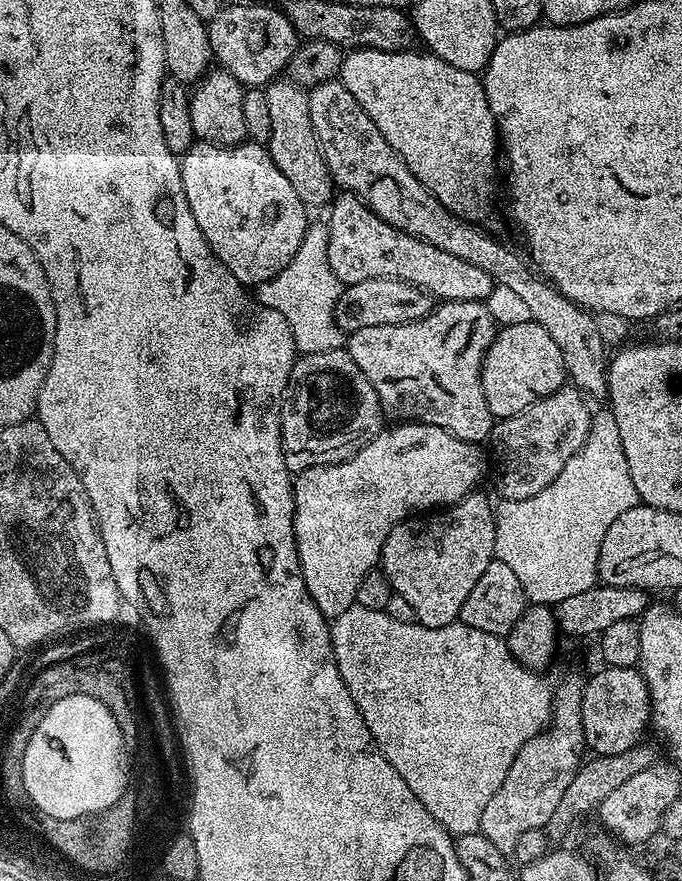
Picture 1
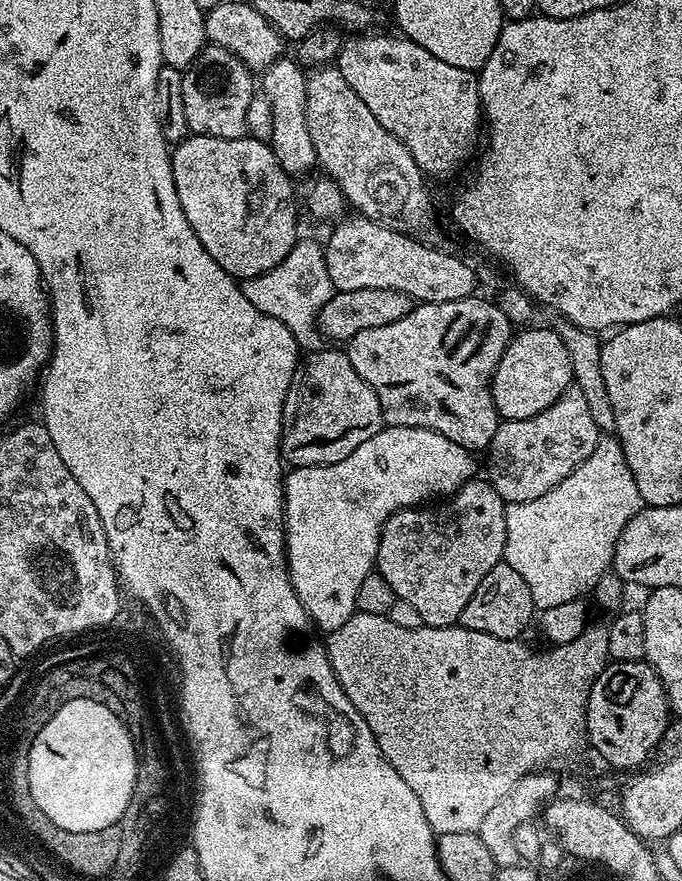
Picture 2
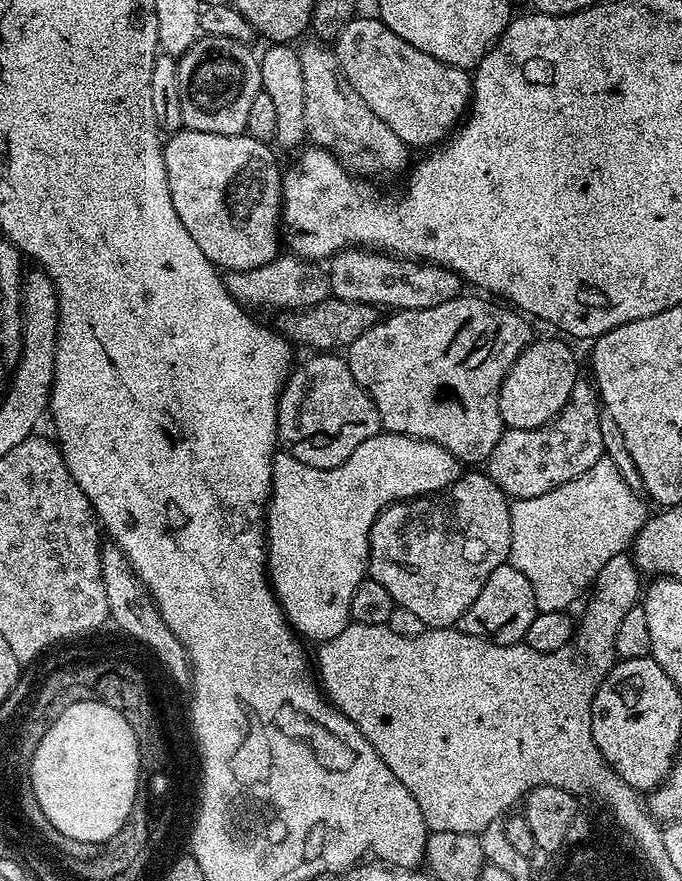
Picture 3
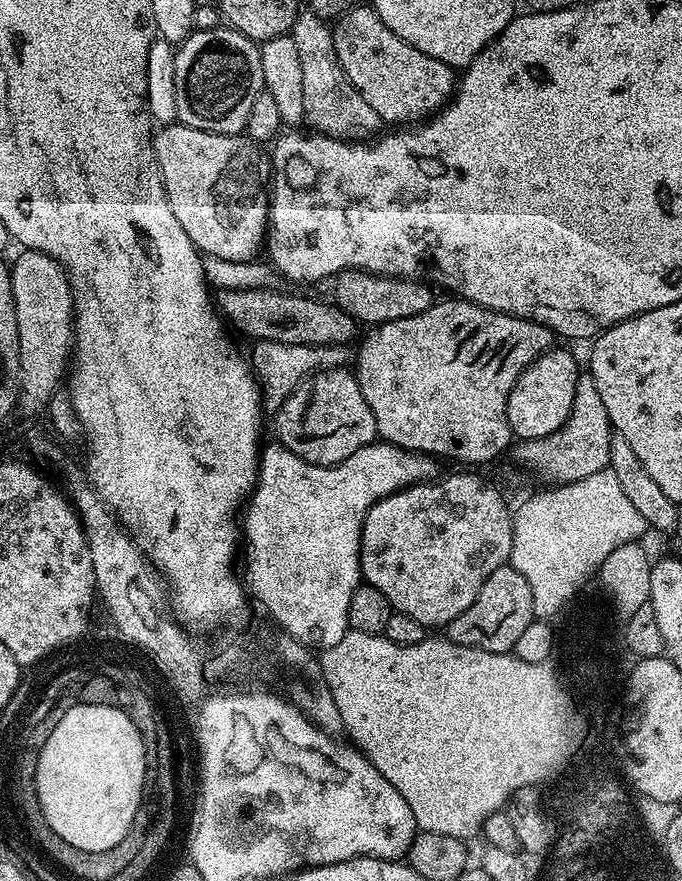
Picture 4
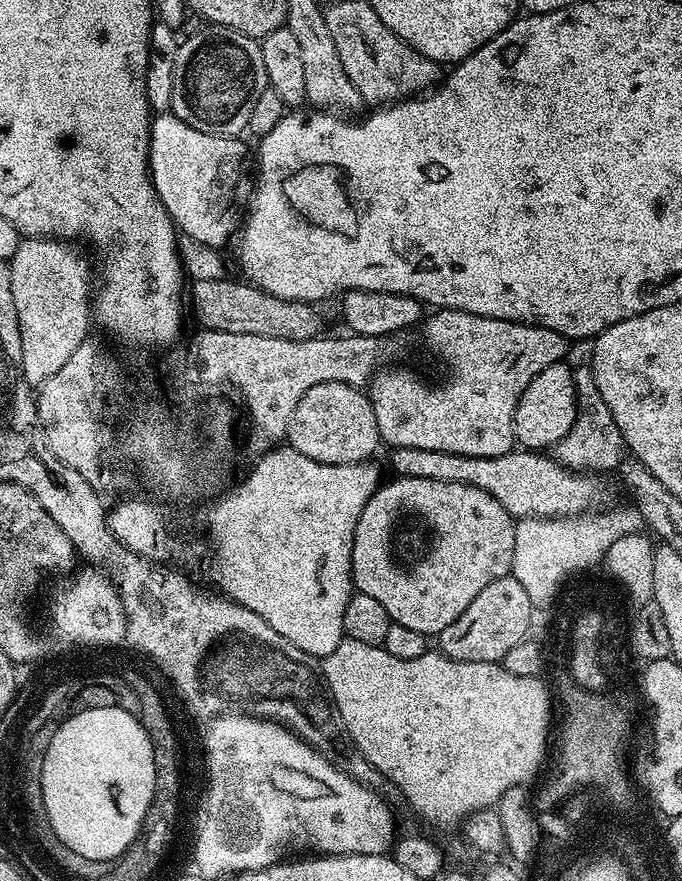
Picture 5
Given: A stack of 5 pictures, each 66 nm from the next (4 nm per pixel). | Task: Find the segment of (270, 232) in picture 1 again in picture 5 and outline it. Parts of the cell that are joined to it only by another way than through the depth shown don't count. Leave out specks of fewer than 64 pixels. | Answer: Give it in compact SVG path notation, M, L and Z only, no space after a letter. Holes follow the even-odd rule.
M171 111L159 113L152 122L148 170L162 206L183 235L217 250L237 235L242 224L242 205L254 188L254 160L248 157L248 148L242 141L194 130Z

